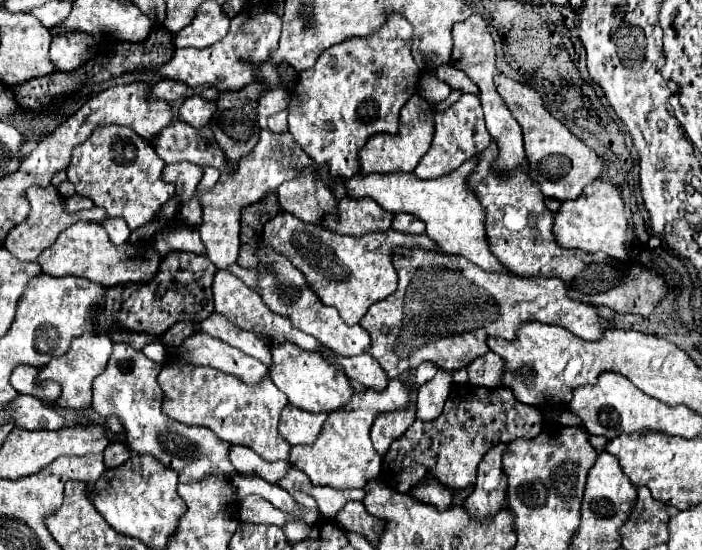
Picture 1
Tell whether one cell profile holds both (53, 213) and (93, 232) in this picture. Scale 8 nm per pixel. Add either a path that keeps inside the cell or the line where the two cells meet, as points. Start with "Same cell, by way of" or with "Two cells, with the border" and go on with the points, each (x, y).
Two cells, with the border (37, 261), (39, 255), (57, 240), (61, 231), (74, 225), (77, 221), (101, 224)

